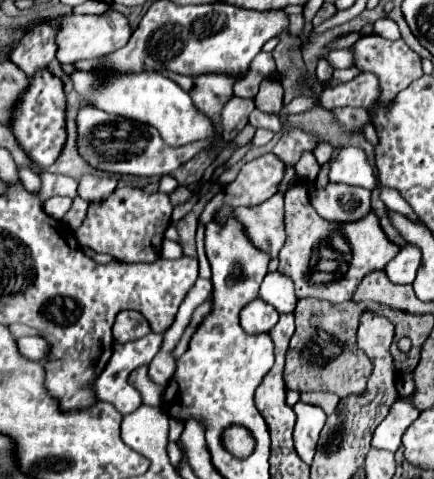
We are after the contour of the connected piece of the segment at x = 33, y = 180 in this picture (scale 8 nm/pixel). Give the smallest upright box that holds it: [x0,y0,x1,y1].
[18,168,41,192]

